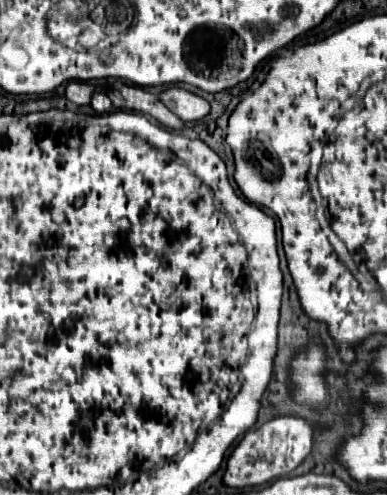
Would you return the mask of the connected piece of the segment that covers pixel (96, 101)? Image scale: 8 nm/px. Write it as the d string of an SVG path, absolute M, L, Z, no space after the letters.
M94 94L90 106L92 106L98 114L106 114L106 112L112 110L112 102L110 102L110 98L108 98L106 94Z

